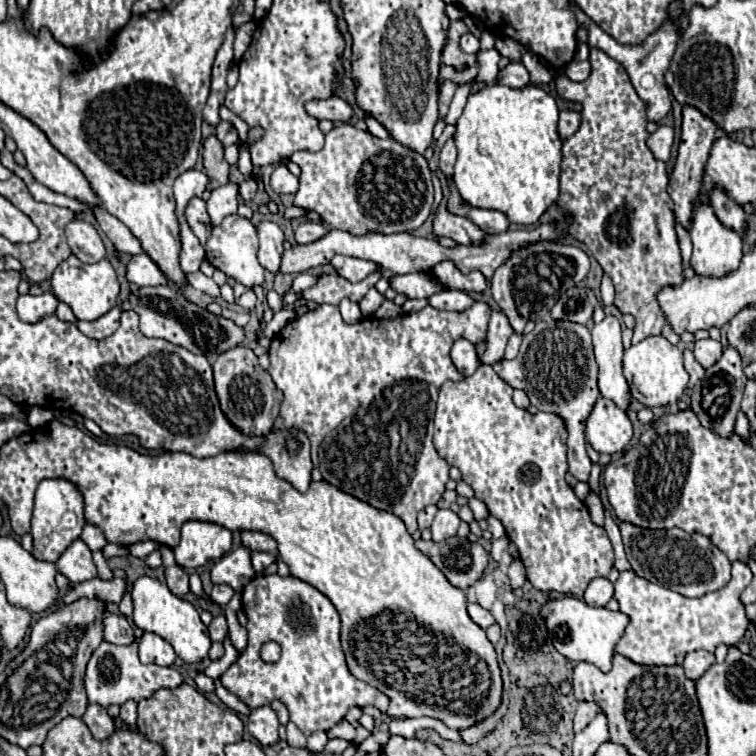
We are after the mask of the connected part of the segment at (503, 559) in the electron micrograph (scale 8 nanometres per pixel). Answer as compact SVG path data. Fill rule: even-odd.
M506 536L498 538L498 540L492 540L492 550L490 550L490 556L498 562L498 564L510 564L512 562L512 556L508 554L508 544L510 540Z

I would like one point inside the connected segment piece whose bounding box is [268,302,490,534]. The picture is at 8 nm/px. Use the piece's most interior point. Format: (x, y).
(390, 370)

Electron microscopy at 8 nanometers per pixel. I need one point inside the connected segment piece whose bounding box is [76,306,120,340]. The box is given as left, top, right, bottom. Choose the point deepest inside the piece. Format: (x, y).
(105, 326)

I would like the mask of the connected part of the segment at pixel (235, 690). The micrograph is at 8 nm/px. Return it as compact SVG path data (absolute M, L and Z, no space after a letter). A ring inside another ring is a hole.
M254 576L242 590L242 610L248 620L248 646L220 676L220 682L250 708L280 700L288 708L290 720L306 736L318 730L328 732L352 706L364 708L370 704L380 712L388 708L388 698L378 688L350 674L340 648L340 616L334 604L314 586L294 576ZM268 640L282 646L282 658L276 664L266 664L260 658L260 648Z

